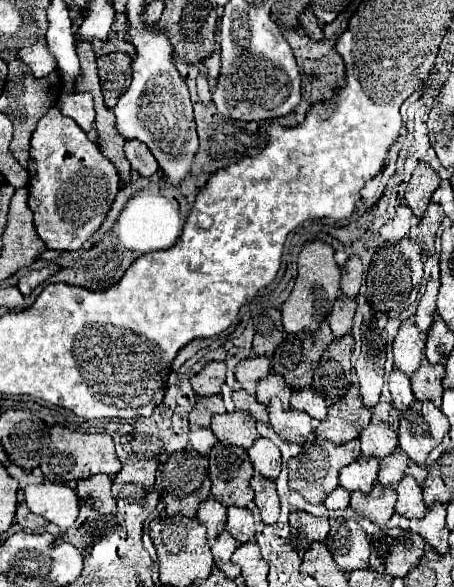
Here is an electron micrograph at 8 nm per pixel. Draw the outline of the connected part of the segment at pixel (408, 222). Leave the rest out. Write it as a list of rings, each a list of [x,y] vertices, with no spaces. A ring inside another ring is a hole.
[[[402,204],[396,208],[396,216],[380,228],[380,236],[388,242],[388,244],[398,244],[402,238],[406,238],[406,234],[410,232],[412,226],[416,226],[420,220],[412,214],[412,210]]]

